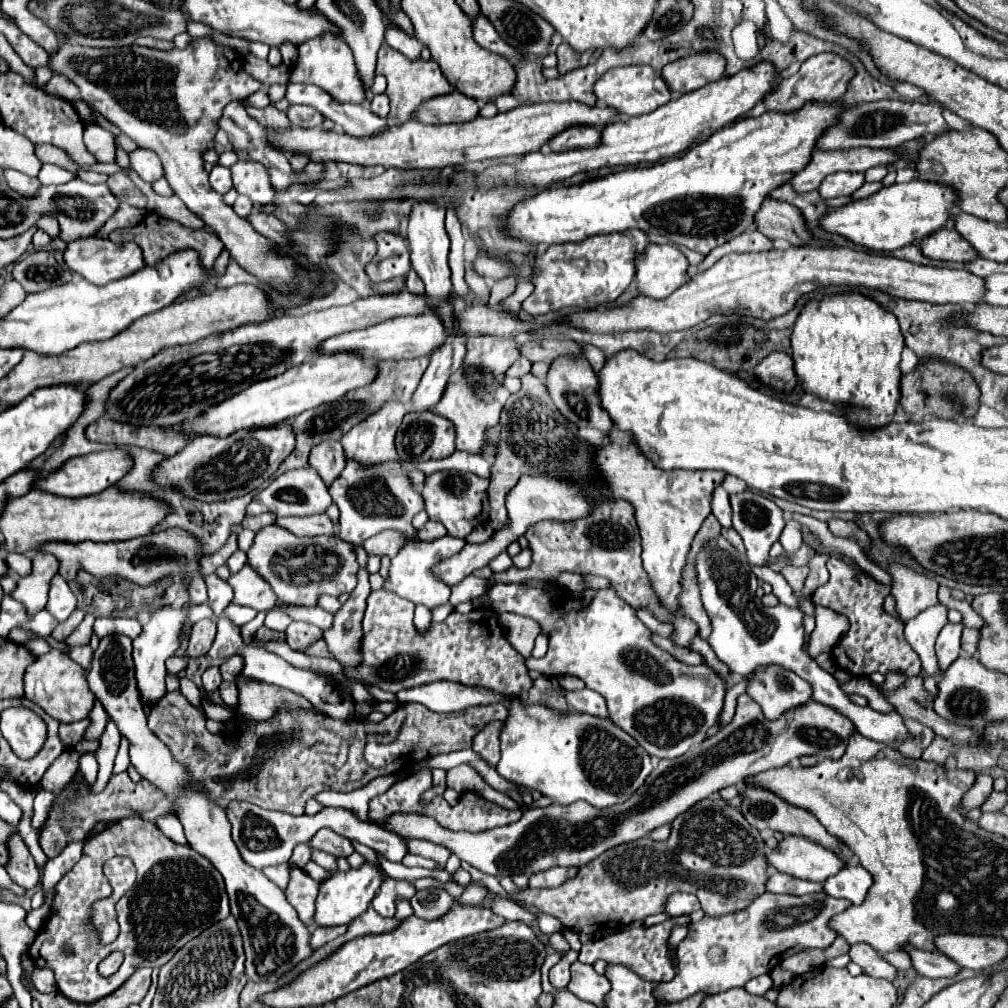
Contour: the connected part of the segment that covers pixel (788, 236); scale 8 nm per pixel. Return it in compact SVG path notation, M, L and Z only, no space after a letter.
M765 198L755 216L755 226L769 240L783 238L783 240L789 240L793 246L815 244L811 234L805 230L801 212L787 202Z

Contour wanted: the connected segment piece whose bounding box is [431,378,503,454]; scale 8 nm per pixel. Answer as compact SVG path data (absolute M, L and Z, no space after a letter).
M459 378L449 382L441 402L435 404L435 408L431 408L431 412L435 412L435 414L447 418L449 422L453 422L453 426L457 430L457 450L471 452L471 454L481 454L481 448L485 446L485 440L487 440L485 432L487 432L489 426L497 424L501 410L503 410L503 406L499 402L485 404L483 400L479 400L475 396L475 392L467 386L467 382L459 380Z

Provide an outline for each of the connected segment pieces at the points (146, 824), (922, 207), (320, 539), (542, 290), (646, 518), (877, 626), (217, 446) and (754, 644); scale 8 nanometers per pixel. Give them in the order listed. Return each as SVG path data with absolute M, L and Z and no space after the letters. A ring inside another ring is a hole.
M137 814L119 820L101 836L89 838L81 860L57 882L55 890L49 922L31 944L29 956L37 968L49 966L55 972L59 992L83 1004L115 992L137 968L163 966L185 942L229 916L229 898L217 868L193 848L163 836L153 822ZM113 856L127 856L133 860L137 866L137 882L115 904L119 936L103 946L91 924L91 906L111 896L111 884L103 874L103 864ZM63 946L73 948L73 956L65 954ZM115 950L125 954L125 962L109 979L103 978L97 972L97 964Z
M913 180L913 182L881 188L869 198L853 200L841 208L829 210L819 220L819 226L825 232L839 234L851 240L853 244L865 246L869 250L893 252L907 244L921 242L925 236L939 230L949 218L951 206L957 206L957 196L953 188L941 188L941 184L935 182Z
M265 526L257 532L253 546L247 552L247 562L259 572L263 580L273 586L273 594L285 604L315 606L321 594L341 596L349 594L357 584L359 564L355 560L353 546L337 536L313 536L301 538L279 526Z
M627 230L607 236L591 236L577 244L555 244L539 254L533 262L531 280L535 292L523 302L523 310L531 316L557 312L561 308L597 308L615 302L635 276L635 258L645 252L649 236L643 230Z
M617 428L611 430L611 444L601 448L597 446L595 454L595 464L613 498L629 500L635 506L635 518L643 542L643 568L649 574L651 588L655 596L659 596L661 606L673 616L669 620L673 626L669 640L675 646L689 650L693 638L697 636L697 624L689 620L679 606L679 594L683 592L683 568L695 534L699 532L703 520L711 514L711 494L715 486L723 482L725 474L717 470L659 470L641 456L627 432Z
M829 558L827 569L831 578L825 586L813 592L813 604L827 606L837 614L847 616L851 622L849 632L833 648L835 664L841 670L849 672L851 676L869 676L873 672L881 674L901 672L907 678L919 676L921 660L907 644L903 636L903 624L897 618L889 618L889 614L883 610L883 598L887 596L887 586L861 574L859 570L841 562L839 558Z
M291 424L253 428L253 432L233 432L233 436L221 440L217 440L217 436L197 436L181 452L161 462L155 470L155 478L159 484L183 488L185 496L203 502L223 502L245 496L265 484L293 448L295 436Z
M717 536L709 542L705 542L705 548L697 554L695 560L697 570L697 582L699 582L699 594L705 606L705 612L711 620L711 636L707 638L709 646L717 654L721 662L725 662L731 672L739 676L749 676L759 664L779 664L787 670L793 670L803 680L807 680L813 688L813 700L827 704L847 718L853 720L857 726L857 732L873 742L885 742L885 744L903 744L909 738L909 732L903 724L903 718L897 712L879 714L871 710L869 706L855 706L847 694L837 686L837 680L825 672L815 658L809 656L807 650L803 650L803 614L787 608L783 604L775 608L759 606L763 604L757 596L753 596L753 578L747 578L749 582L739 582L737 576L749 576L749 564L747 556L743 552L737 552L729 540L723 536Z

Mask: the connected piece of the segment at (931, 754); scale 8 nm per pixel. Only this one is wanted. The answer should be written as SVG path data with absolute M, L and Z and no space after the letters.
M935 738L933 744L923 752L923 758L929 762L937 762L937 764L945 764L947 758L953 752L953 744L945 738Z

